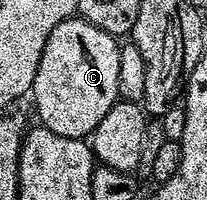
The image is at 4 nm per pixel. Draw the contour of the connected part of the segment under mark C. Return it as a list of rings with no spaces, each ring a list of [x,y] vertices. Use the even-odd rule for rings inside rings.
[[[71,18],[60,22],[48,36],[32,89],[34,108],[42,119],[39,120],[41,127],[52,130],[58,136],[89,137],[90,133],[96,130],[100,118],[104,118],[104,114],[108,114],[108,110],[112,110],[112,106],[119,101],[118,79],[121,53],[119,41],[115,36],[92,26],[87,20]]]

